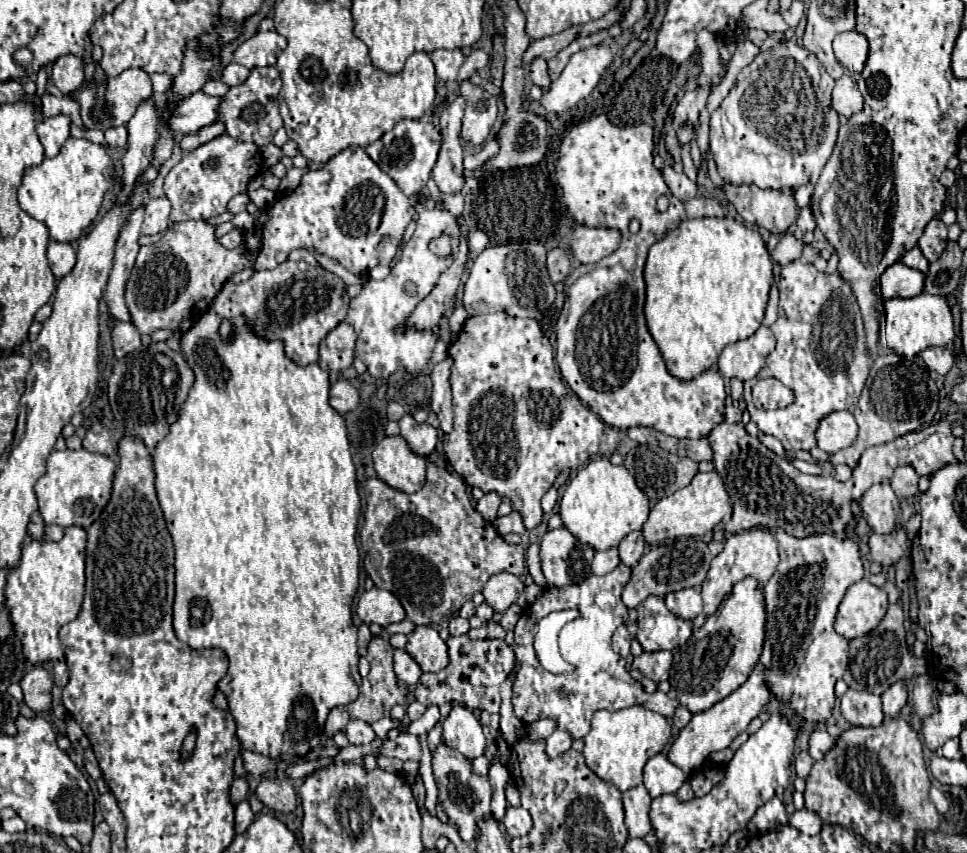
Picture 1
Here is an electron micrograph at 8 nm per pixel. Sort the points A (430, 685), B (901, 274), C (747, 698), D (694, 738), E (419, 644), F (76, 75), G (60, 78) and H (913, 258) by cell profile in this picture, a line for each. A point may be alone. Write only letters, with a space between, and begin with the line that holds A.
A
B
C D
E
F G
H

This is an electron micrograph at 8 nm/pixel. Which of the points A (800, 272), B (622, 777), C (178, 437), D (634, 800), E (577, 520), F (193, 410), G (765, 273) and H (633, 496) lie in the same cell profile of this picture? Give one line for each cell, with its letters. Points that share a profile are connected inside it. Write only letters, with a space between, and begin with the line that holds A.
A
B
C F
D
E H
G

